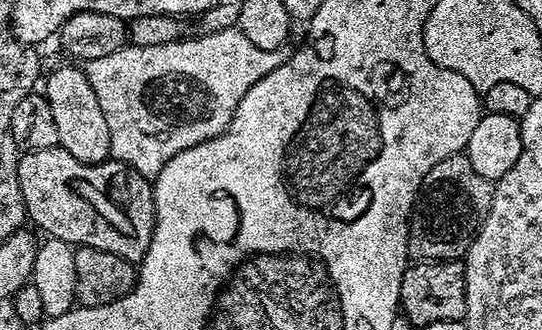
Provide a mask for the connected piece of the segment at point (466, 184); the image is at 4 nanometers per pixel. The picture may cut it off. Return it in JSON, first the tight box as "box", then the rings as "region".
{"box":[407,152,492,263],"region":[[[466,152],[454,153],[452,157],[441,159],[441,163],[437,163],[437,167],[433,167],[429,175],[423,177],[423,182],[419,184],[419,191],[415,194],[415,207],[411,210],[411,220],[407,227],[408,254],[419,263],[458,261],[466,258],[471,241],[487,217],[492,192],[492,182],[477,175],[477,171],[473,171]]]}

